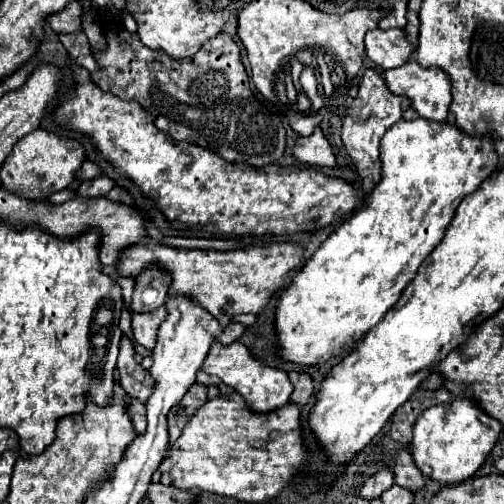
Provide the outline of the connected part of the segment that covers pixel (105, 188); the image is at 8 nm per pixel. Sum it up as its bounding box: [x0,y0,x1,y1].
[77,177,113,197]

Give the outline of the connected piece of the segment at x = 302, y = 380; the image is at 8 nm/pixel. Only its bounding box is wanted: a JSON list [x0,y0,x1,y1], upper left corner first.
[289,371,313,407]

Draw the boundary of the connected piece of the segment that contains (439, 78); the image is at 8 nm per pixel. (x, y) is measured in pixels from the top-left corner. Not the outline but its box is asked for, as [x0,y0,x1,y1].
[385,59,451,123]

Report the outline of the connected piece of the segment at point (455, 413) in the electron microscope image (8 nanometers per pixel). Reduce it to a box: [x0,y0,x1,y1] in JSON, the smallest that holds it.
[411,397,501,485]

